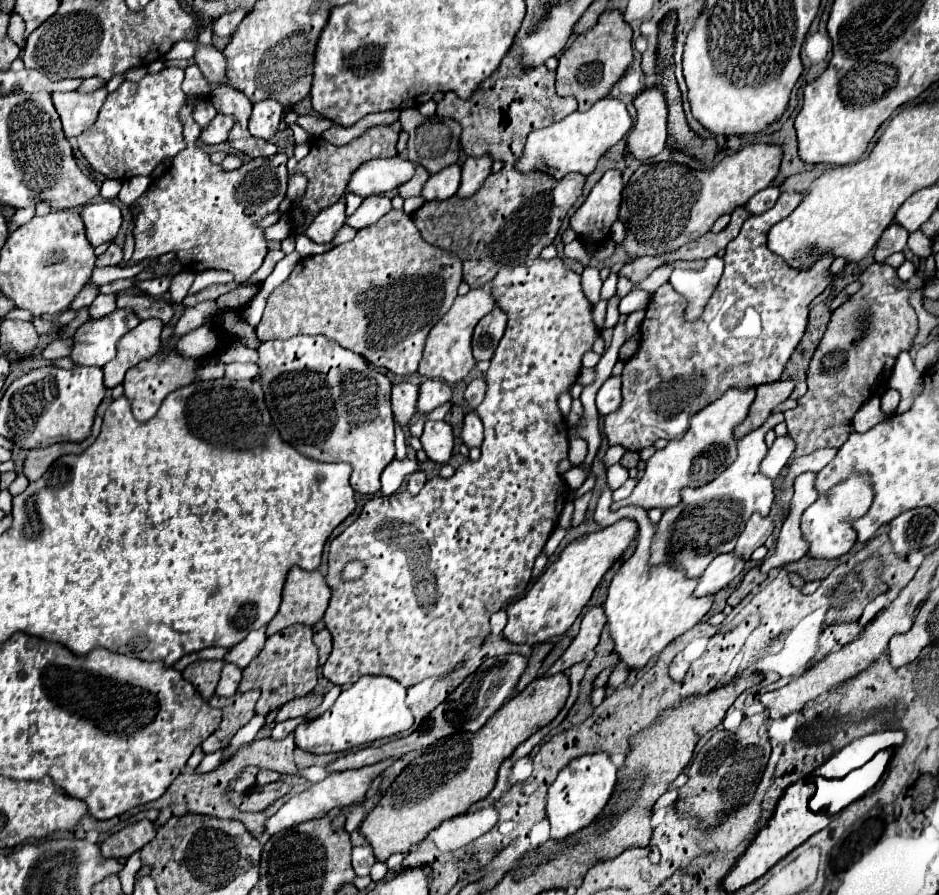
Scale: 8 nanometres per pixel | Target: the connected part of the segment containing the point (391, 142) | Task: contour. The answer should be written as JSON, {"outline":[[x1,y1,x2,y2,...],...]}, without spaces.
{"outline":[[394,122,394,124,388,124,388,126,372,126,362,136,354,138,352,142,348,142,344,146,334,146,334,144,322,140,322,138,312,140,310,154,304,160,300,160,298,166,296,166,298,172,306,174,308,188,306,188,306,194,296,204,292,204,292,208,290,208,290,218,294,222,292,236,306,232,306,228,312,224,312,220,324,208,328,208,330,204,340,200,340,196,346,192,346,184,348,184,352,172,356,170,356,166,360,166,362,162,368,162,372,158,392,158,392,156,396,156,398,154,396,152,396,142,398,142,400,130,402,130,400,122]]}

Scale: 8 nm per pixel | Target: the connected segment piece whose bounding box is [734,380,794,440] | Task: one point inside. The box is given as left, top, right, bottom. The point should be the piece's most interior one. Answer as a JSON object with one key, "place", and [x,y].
{"place":[768,395]}

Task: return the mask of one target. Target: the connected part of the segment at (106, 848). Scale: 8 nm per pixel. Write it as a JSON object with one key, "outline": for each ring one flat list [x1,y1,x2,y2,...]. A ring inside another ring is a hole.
{"outline":[[140,820,134,822,126,828,122,828,120,832,108,836,102,844,102,856,104,858,116,858,116,860,124,860,128,856,132,856,134,852,138,852,144,844,148,844,152,838,156,836,154,824,150,820]]}

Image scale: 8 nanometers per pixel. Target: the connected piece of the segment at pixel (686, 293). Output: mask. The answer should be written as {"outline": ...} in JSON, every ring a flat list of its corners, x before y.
{"outline":[[710,256,704,260,702,268,688,268,688,270,674,270,670,276,672,288,686,298,684,316,692,322,698,320,704,312,708,298,712,296,720,276,722,276,724,262,718,256]]}

